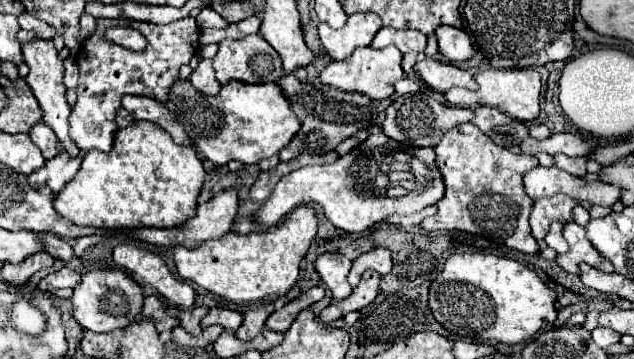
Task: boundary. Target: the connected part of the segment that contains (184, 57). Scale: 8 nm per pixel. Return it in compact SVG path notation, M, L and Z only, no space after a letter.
M187 16L171 24L151 24L139 20L119 20L121 26L131 26L139 30L149 46L143 52L135 52L107 41L104 38L104 26L97 26L95 32L83 42L83 52L77 54L79 64L79 86L77 86L77 104L69 118L71 138L75 144L87 150L111 150L115 136L115 112L121 106L123 94L141 94L151 96L163 102L171 82L175 82L181 64L189 64L199 46L199 28L194 17Z

